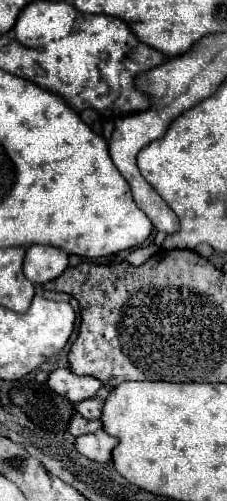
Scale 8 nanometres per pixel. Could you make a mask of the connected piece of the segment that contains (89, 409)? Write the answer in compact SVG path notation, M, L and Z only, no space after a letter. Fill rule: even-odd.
M93 396L93 398L89 398L89 400L79 402L79 404L75 406L75 410L77 410L83 418L87 418L87 420L101 420L103 404L105 404L105 400L101 400L99 396Z

